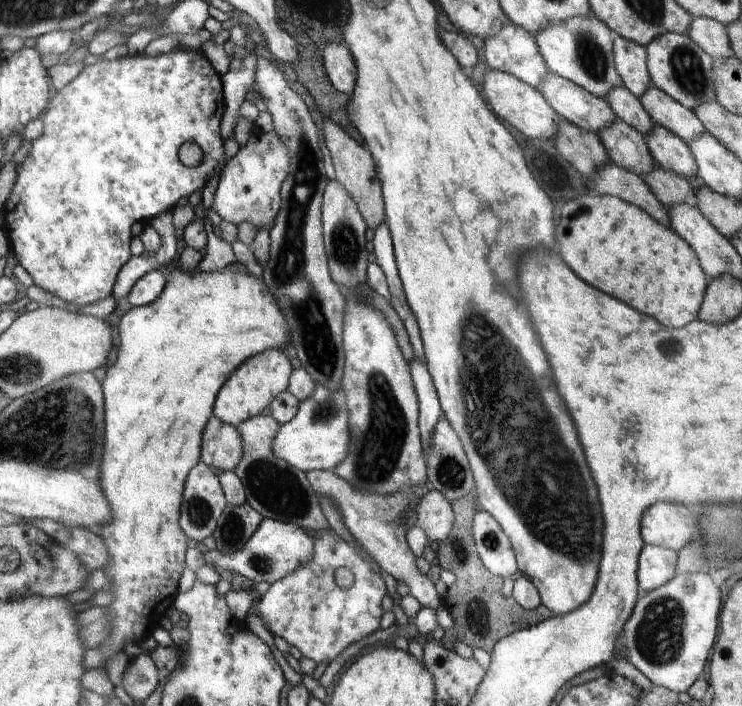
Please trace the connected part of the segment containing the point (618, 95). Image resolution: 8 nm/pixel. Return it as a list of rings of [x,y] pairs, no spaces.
[[[624,85],[612,88],[608,92],[606,101],[612,107],[612,112],[628,126],[640,134],[648,136],[654,130],[655,123],[650,113],[643,107],[642,101]]]

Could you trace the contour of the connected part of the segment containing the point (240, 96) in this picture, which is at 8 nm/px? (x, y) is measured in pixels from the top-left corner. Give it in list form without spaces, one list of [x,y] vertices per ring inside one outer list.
[[[249,45],[250,52],[242,59],[242,66],[234,72],[224,73],[222,84],[224,84],[224,94],[226,94],[226,112],[222,118],[222,128],[220,134],[222,138],[232,138],[234,129],[238,121],[240,106],[246,98],[248,88],[254,85],[256,76],[256,49]]]

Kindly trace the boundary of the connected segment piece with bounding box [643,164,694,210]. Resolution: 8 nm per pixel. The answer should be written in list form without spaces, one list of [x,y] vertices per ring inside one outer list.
[[[656,164],[648,174],[643,175],[643,179],[668,210],[676,204],[693,202],[692,186],[682,174],[674,174]]]

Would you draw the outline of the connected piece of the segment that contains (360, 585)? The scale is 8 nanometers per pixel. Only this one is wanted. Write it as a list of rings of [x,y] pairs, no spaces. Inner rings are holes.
[[[332,529],[319,532],[314,540],[315,552],[309,563],[290,576],[284,576],[284,580],[272,583],[256,604],[264,627],[272,636],[284,638],[316,664],[329,664],[350,644],[382,627],[380,616],[384,612],[382,598],[386,584],[382,578],[384,572],[360,543],[352,546]],[[342,566],[354,574],[354,584],[348,590],[342,590],[334,581],[334,572]]]

